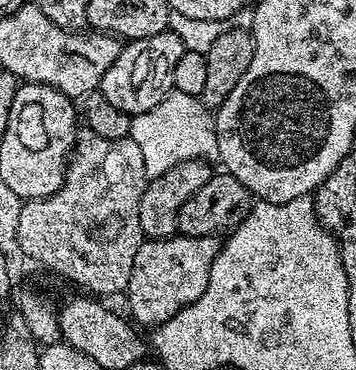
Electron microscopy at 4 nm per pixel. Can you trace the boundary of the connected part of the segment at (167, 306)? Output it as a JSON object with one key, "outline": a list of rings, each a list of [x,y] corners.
{"outline":[[[172,236],[144,240],[137,248],[137,256],[133,256],[133,268],[129,272],[125,291],[127,306],[132,314],[130,317],[140,327],[154,328],[197,301],[205,292],[211,265],[220,249],[220,239],[215,236],[209,238]]]}

